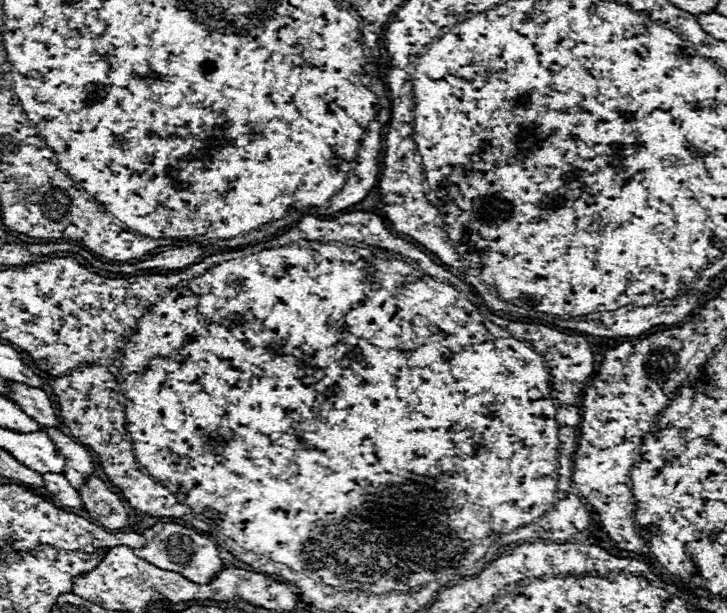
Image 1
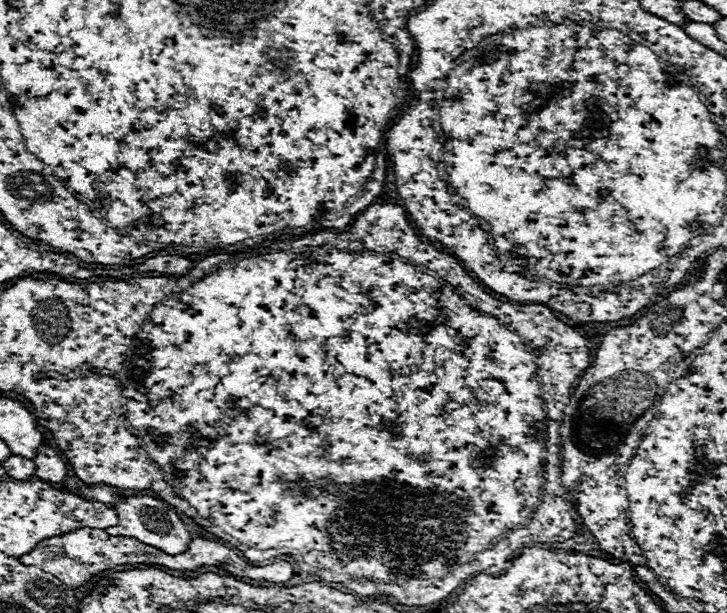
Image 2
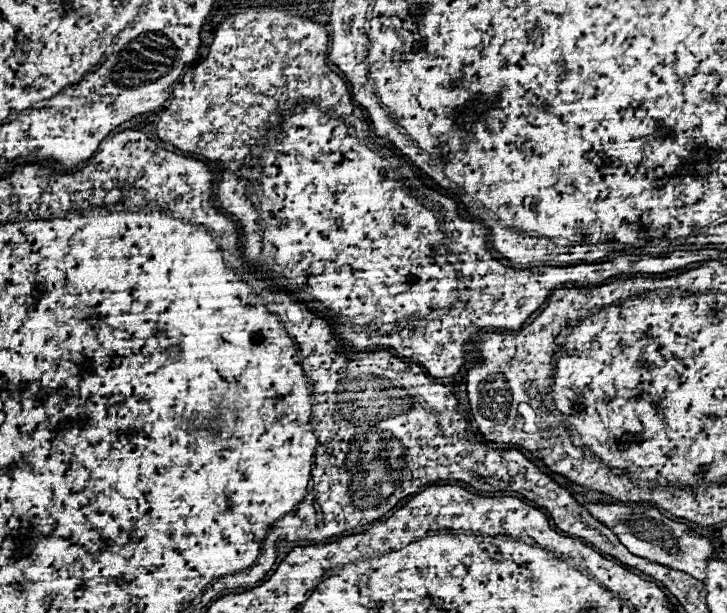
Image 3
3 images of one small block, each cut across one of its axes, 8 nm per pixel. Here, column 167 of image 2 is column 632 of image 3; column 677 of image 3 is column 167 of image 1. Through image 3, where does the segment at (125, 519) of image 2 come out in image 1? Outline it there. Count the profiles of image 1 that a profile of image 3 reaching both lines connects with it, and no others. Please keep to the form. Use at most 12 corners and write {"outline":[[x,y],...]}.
{"outline":[[158,522],[136,556],[206,584],[222,570],[214,542]]}

